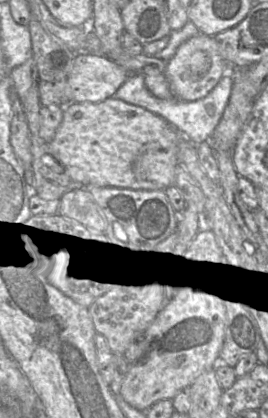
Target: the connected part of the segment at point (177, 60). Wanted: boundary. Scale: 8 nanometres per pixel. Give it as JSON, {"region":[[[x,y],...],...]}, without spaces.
{"region":[[[200,33],[183,42],[167,61],[164,76],[175,98],[196,101],[206,97],[217,85],[230,66],[220,53],[213,36]]]}

